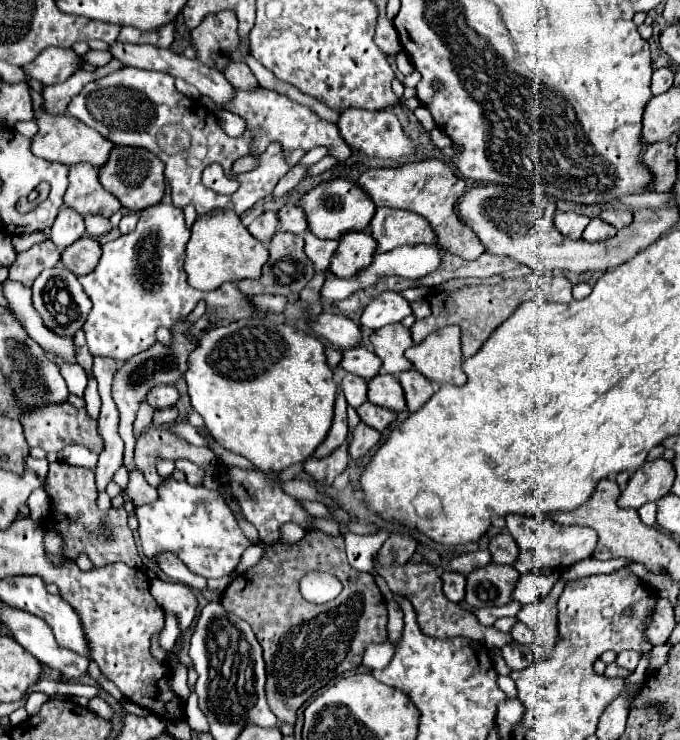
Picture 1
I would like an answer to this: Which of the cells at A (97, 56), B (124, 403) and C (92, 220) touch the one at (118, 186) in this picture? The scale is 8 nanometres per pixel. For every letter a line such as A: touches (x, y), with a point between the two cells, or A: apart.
A: apart
B: apart
C: apart

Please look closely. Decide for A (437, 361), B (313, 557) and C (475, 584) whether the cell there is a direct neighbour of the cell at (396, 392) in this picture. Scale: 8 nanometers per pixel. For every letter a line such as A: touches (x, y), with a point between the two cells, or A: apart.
A: apart
B: apart
C: apart

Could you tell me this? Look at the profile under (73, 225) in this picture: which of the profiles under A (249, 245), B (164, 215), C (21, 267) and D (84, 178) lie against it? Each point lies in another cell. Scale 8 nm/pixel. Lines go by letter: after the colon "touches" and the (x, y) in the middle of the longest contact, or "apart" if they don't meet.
A: apart
B: apart
C: touches (54, 244)
D: touches (73, 209)

